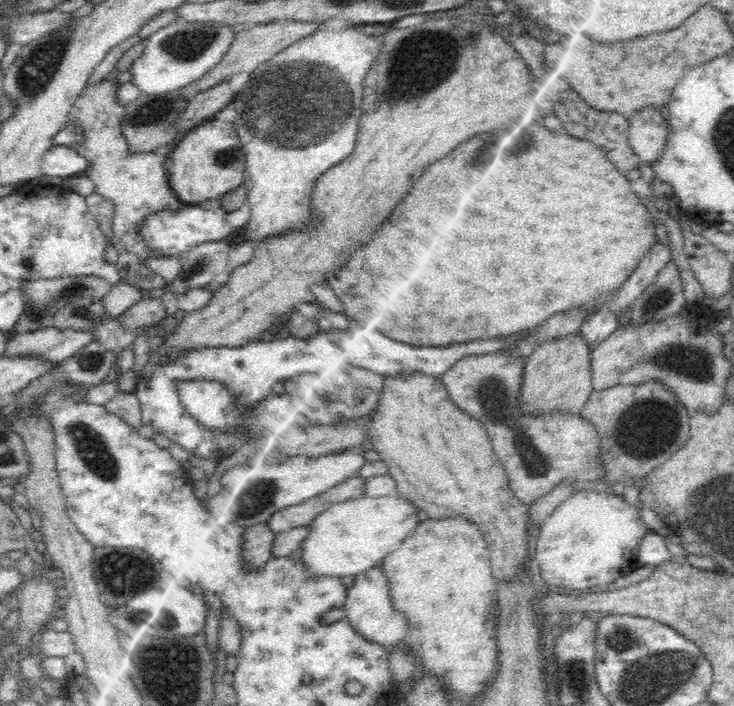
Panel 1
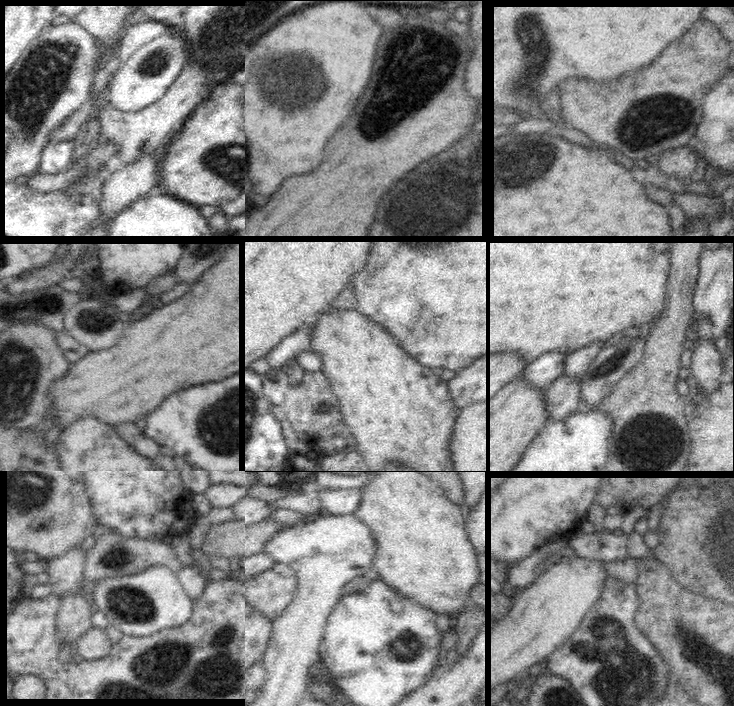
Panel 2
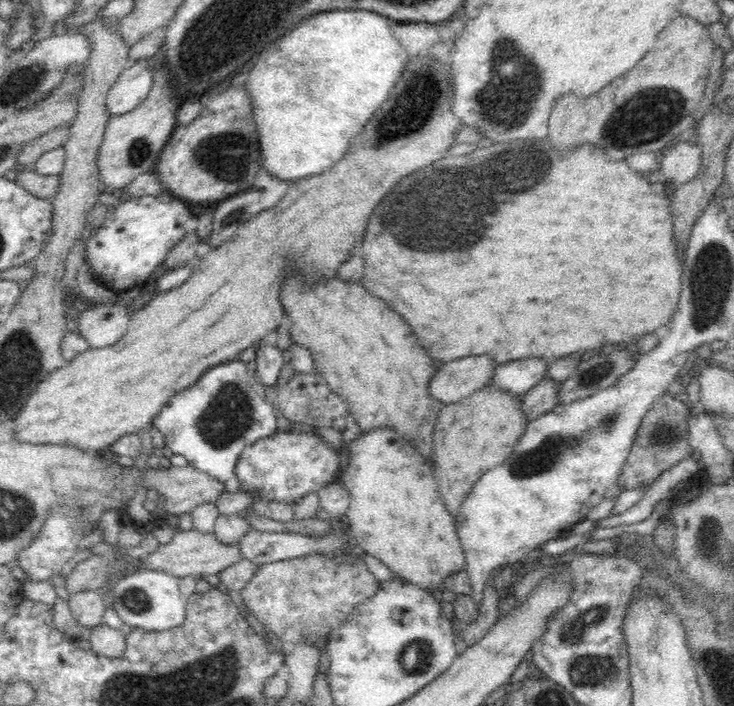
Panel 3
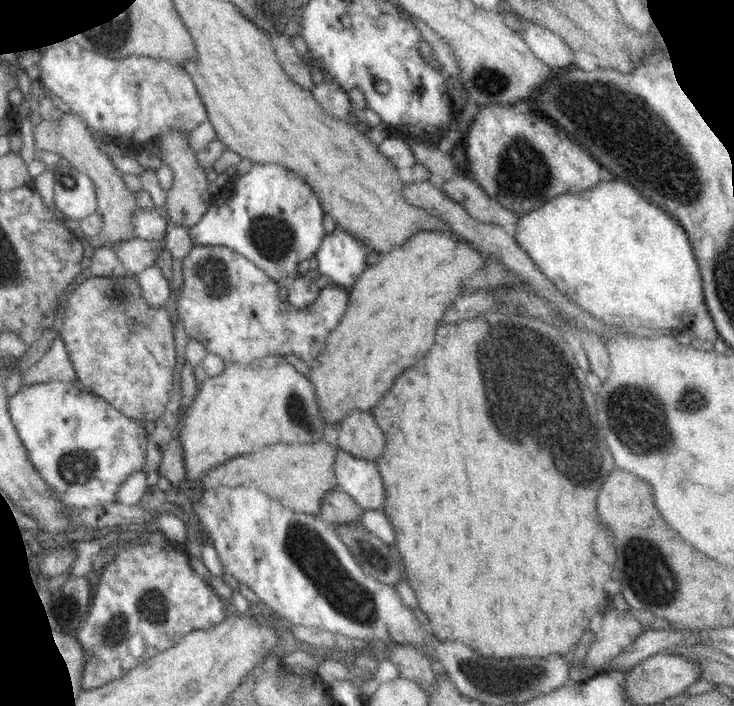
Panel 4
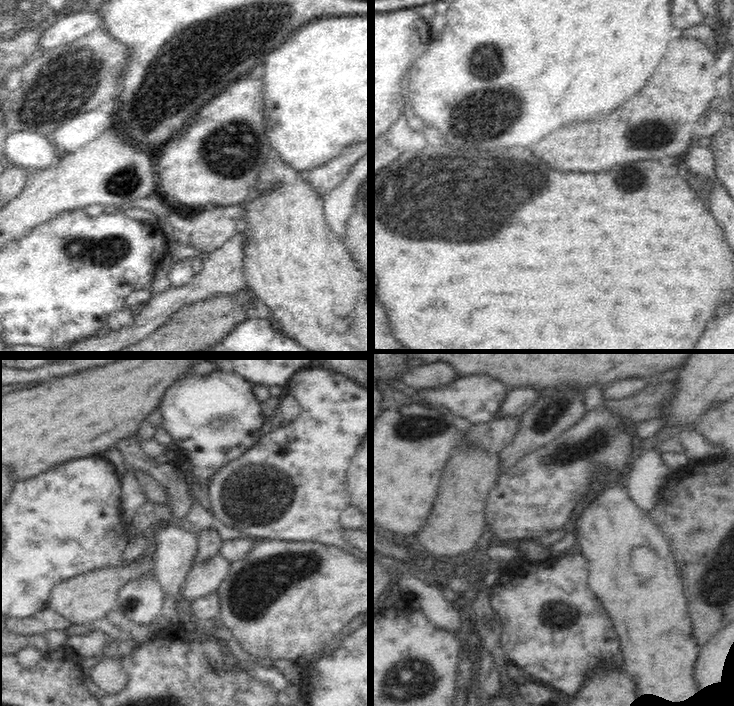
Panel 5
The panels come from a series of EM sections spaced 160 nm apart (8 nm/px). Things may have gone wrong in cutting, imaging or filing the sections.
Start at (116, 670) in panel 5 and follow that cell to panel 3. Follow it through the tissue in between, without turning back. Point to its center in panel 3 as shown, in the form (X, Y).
(109, 642)

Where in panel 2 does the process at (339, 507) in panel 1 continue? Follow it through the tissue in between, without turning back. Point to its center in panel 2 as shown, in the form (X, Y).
(328, 551)

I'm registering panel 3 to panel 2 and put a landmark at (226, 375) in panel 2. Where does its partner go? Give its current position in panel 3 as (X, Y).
(224, 365)

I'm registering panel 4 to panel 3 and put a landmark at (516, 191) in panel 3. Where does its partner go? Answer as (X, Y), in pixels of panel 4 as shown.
(565, 456)

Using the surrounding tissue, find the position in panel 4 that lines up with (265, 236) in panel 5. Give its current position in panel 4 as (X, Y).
(454, 226)

